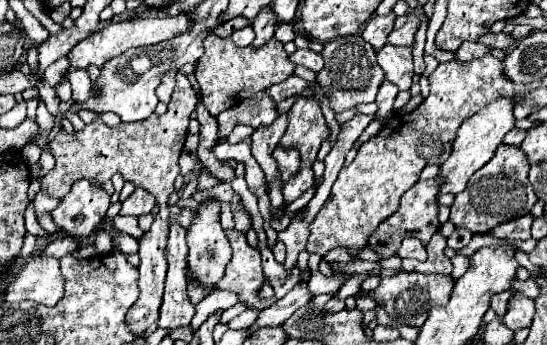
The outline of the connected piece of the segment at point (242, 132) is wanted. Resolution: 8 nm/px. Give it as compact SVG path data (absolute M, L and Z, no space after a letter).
M237 125L237 127L235 127L234 130L228 136L227 141L231 144L236 144L250 137L253 132L254 129L250 126Z

